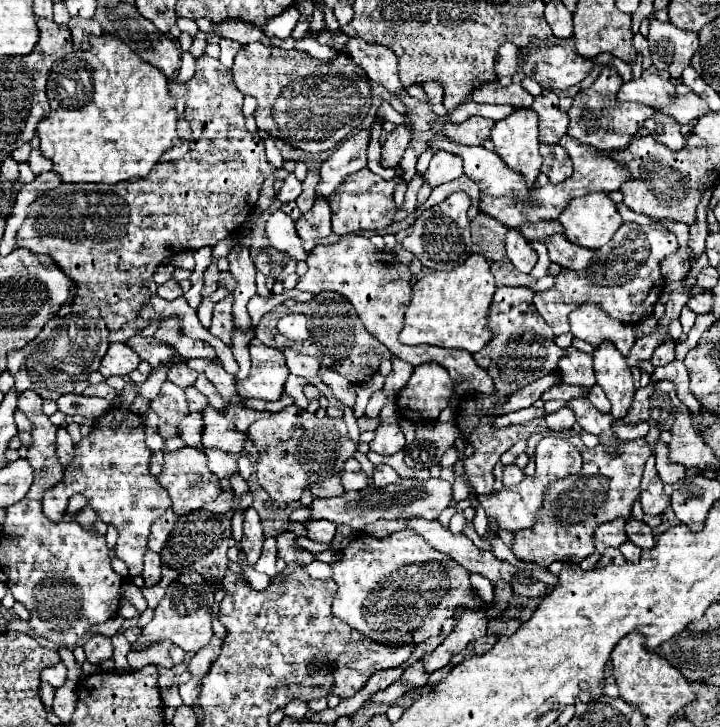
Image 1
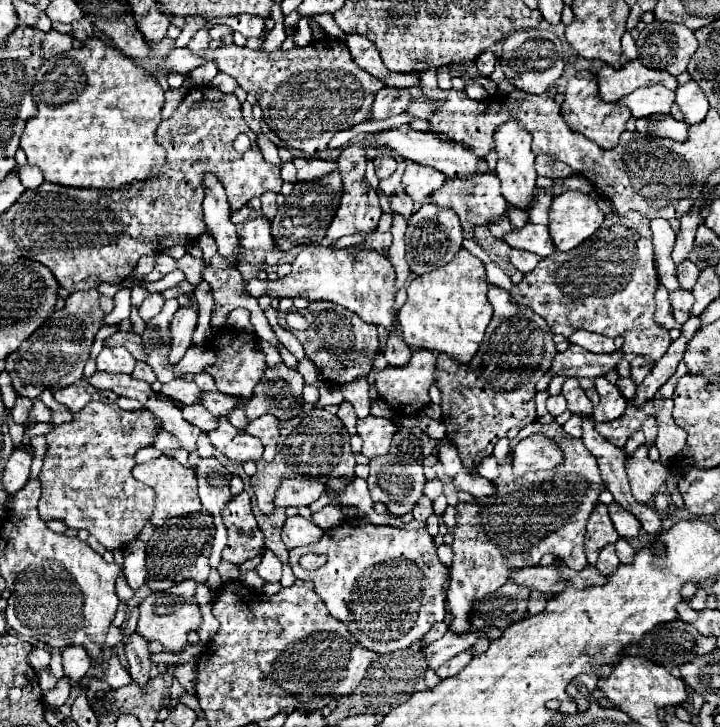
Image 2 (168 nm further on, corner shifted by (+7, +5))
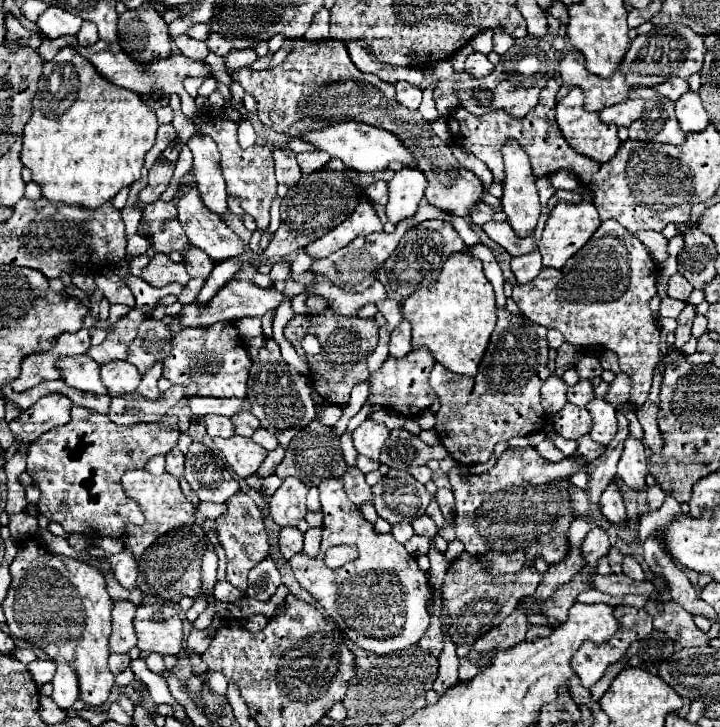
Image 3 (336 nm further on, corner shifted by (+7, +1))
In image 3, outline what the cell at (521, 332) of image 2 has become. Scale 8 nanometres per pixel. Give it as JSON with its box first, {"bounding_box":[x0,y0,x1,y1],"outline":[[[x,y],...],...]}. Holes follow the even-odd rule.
{"bounding_box":[430,309,550,467],"outline":[[[496,309],[498,323],[490,337],[476,377],[456,375],[440,363],[430,373],[430,385],[440,399],[436,431],[440,443],[458,465],[472,467],[486,463],[496,443],[516,435],[530,435],[544,429],[546,413],[540,405],[540,385],[550,377],[548,371],[548,329],[528,321],[524,315]]]}

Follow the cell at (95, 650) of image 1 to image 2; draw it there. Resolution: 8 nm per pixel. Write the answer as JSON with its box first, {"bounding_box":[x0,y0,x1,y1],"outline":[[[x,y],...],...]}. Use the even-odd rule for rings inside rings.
{"bounding_box":[62,647,90,689],"outline":[[[68,647],[62,651],[62,667],[64,667],[64,675],[68,677],[74,689],[90,669],[90,657],[80,647]]]}

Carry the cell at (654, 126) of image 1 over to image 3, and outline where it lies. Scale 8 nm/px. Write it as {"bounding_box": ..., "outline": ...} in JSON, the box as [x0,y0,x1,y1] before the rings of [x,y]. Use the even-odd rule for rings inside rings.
{"bounding_box":[630,105,686,145],"outline":[[[652,105],[650,115],[642,115],[630,125],[630,139],[682,145],[686,141],[684,131],[678,127],[674,105]]]}

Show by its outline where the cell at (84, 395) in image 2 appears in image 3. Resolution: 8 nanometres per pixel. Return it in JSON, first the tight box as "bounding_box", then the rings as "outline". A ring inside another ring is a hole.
{"bounding_box":[10,393,72,443],"outline":[[[50,393],[10,421],[10,429],[20,443],[30,443],[52,427],[66,425],[70,421],[72,405],[72,399],[66,395]]]}

